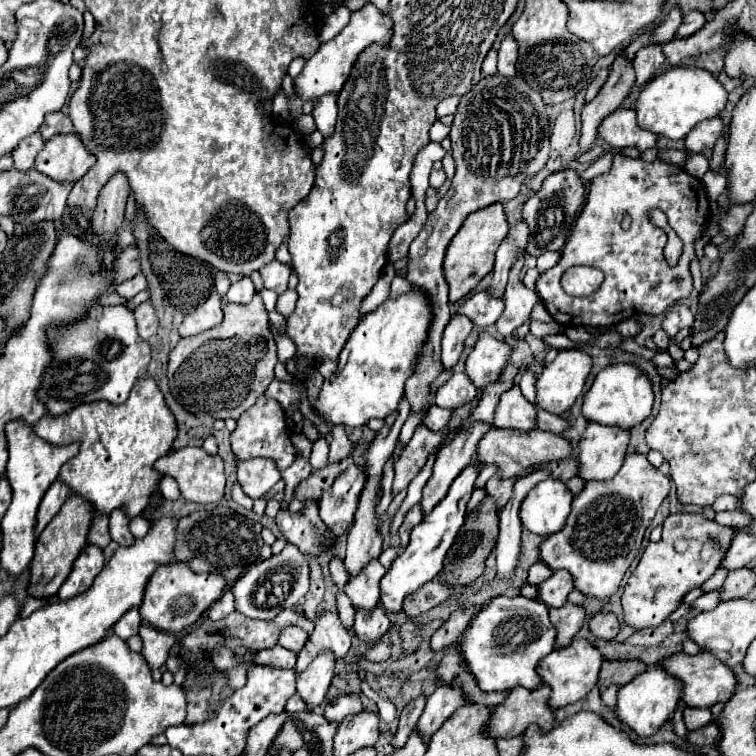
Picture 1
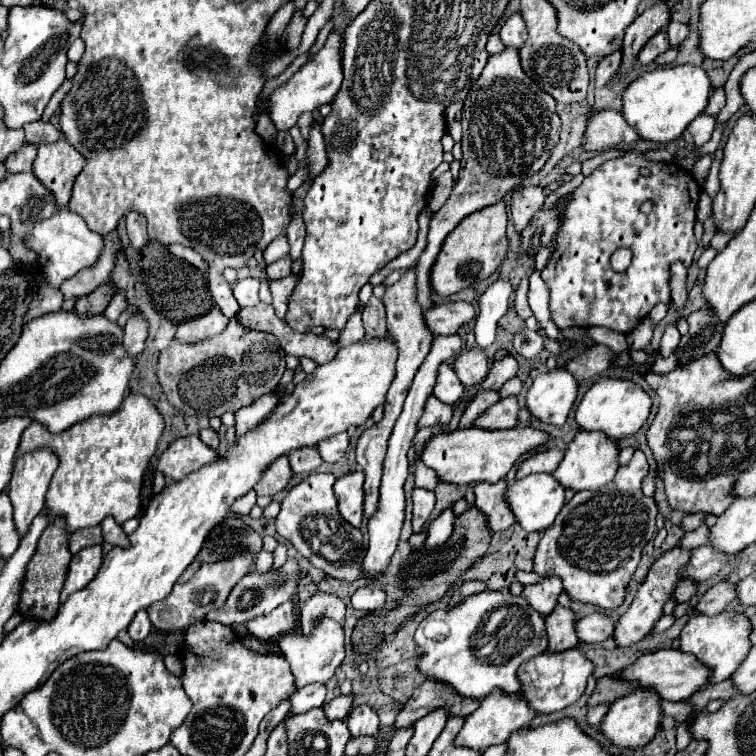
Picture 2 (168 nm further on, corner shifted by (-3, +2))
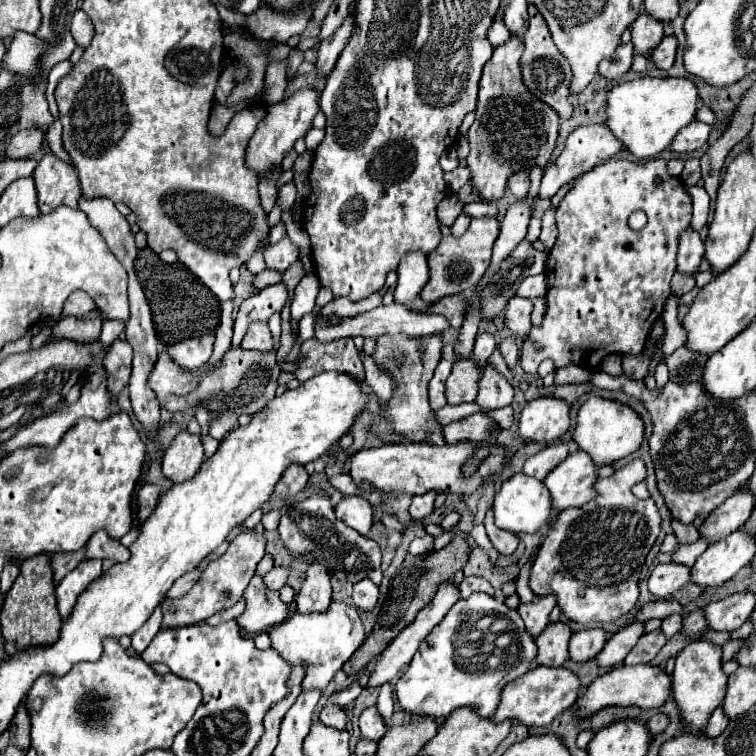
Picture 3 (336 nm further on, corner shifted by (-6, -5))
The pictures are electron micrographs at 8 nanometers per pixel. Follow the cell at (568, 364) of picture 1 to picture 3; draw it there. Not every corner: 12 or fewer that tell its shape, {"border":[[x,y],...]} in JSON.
{"border":[[559,397],[529,401],[519,437],[549,443],[571,425],[569,403]]}

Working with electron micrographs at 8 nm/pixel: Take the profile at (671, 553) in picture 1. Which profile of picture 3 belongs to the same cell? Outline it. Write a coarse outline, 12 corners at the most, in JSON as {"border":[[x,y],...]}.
{"border":[[645,623],[617,631],[597,655],[603,667],[621,665],[645,633]]}

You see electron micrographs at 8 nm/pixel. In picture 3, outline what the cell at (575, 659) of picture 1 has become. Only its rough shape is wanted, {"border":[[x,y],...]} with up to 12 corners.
{"border":[[567,667],[511,681],[495,721],[549,725],[581,695]]}

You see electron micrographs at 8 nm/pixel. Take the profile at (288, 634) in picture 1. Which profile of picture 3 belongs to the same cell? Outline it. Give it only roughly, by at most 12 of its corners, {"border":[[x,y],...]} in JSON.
{"border":[[261,575],[245,589],[247,609],[237,623],[247,633],[267,631],[287,619],[279,591]]}

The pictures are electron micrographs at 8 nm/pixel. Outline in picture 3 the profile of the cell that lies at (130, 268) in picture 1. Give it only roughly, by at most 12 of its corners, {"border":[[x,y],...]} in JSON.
{"border":[[97,309],[63,317],[53,339],[93,341],[101,333]]}

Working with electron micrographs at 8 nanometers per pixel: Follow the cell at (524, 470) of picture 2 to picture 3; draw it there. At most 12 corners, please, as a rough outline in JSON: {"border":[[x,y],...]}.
{"border":[[555,443],[529,457],[523,473],[545,479],[565,457],[567,445]]}

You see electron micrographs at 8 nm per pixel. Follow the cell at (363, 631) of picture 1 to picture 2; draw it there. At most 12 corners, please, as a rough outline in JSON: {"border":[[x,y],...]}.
{"border":[[364,586],[352,594],[356,610],[382,608],[386,596]]}

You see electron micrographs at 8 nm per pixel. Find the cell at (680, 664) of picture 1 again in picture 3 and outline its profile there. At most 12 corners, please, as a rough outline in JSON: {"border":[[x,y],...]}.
{"border":[[653,665],[615,667],[575,703],[581,717],[603,707],[659,709],[671,675]]}

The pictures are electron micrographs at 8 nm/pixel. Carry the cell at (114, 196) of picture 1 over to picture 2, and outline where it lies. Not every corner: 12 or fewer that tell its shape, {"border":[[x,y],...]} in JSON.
{"border":[[118,232],[104,236],[106,248],[94,268],[62,282],[66,300],[88,296],[108,282]]}

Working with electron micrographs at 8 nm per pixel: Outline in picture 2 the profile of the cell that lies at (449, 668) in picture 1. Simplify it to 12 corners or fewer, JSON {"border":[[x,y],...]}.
{"border":[[436,680],[420,684],[394,728],[414,726],[430,712],[468,716],[478,700],[454,696]]}

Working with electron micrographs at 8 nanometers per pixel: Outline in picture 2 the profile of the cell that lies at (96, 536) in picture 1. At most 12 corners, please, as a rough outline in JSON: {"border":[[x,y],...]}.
{"border":[[100,526],[72,532],[68,548],[72,554],[86,546],[102,544]]}

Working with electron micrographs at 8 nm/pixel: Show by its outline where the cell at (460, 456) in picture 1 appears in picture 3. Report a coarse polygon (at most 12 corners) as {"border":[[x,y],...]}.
{"border":[[487,365],[479,381],[477,405],[511,405],[511,383]]}

